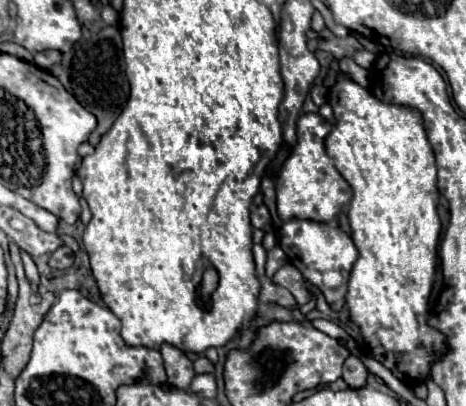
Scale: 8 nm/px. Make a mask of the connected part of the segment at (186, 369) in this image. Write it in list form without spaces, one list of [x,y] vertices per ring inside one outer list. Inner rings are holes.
[[[162,344],[160,348],[162,358],[164,358],[164,368],[168,374],[168,382],[176,388],[188,390],[192,378],[196,376],[192,360],[186,356],[186,352],[182,352],[180,348],[172,346],[172,344]]]

